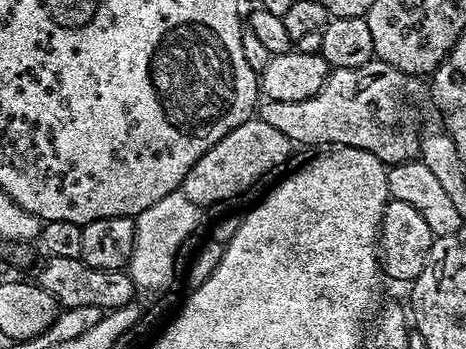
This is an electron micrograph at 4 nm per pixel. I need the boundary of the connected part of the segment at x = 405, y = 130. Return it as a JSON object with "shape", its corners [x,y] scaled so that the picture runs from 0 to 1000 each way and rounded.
{"shape":[[[800,172],[768,195],[719,195],[706,209],[700,241],[665,287],[588,287],[569,289],[556,307],[554,332],[592,375],[605,378],[637,421],[687,418],[678,424],[727,424],[749,418],[783,430],[833,476],[858,464],[882,464],[899,444],[903,387],[876,352],[876,327],[867,318],[867,266],[876,258],[878,215],[837,183]]]}

